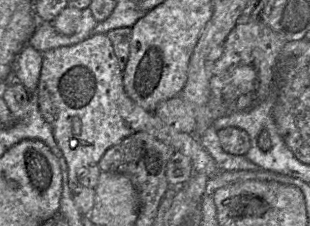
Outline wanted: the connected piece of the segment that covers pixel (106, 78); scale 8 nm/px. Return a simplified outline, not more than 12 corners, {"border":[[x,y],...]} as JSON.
{"border":[[106,34],[42,52],[39,110],[83,169],[140,131],[219,171],[196,136],[127,95]]}

